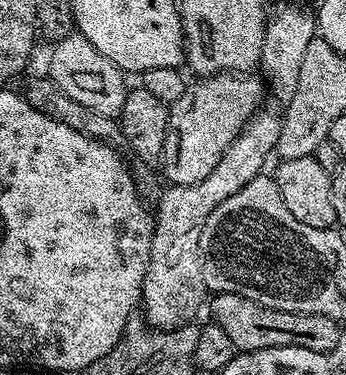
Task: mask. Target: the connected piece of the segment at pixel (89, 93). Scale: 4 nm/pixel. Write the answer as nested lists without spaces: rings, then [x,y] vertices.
[[[73,31],[69,36],[54,42],[51,53],[50,80],[54,81],[57,88],[65,91],[69,99],[77,99],[81,107],[90,107],[101,115],[118,118],[121,107],[125,107],[125,99],[129,92],[128,78],[124,70],[118,69],[89,39],[85,39],[78,31]]]

